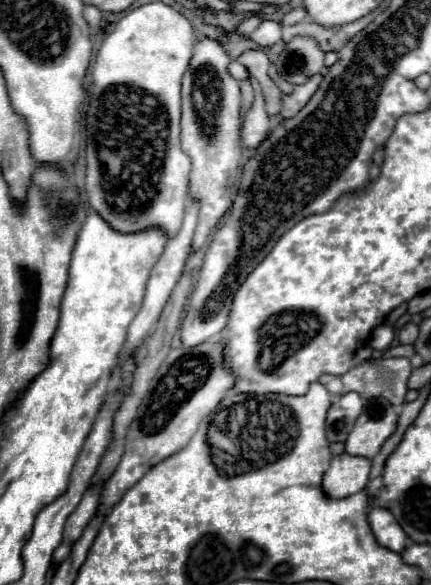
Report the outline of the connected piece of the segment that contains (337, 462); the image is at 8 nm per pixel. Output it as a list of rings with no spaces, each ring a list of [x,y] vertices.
[[[348,453],[334,455],[328,471],[324,473],[324,491],[330,497],[342,499],[362,491],[368,483],[372,463],[364,457],[354,457]]]

